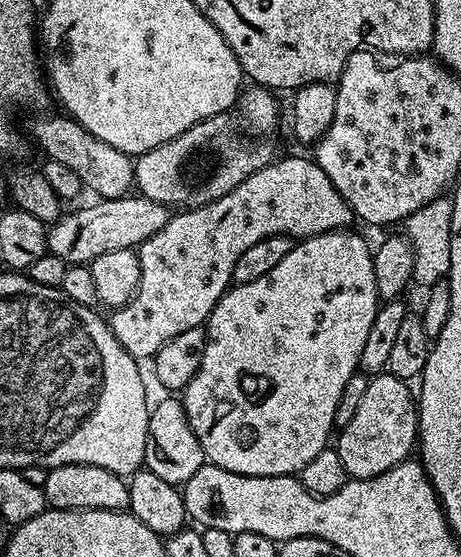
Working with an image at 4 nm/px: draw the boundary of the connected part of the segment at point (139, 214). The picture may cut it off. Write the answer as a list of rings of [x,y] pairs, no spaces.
[[[129,193],[121,199],[92,201],[89,207],[61,214],[48,227],[48,254],[63,259],[69,265],[90,265],[94,257],[111,253],[113,249],[139,249],[154,233],[168,223],[170,209],[165,203],[150,201],[139,193]]]

